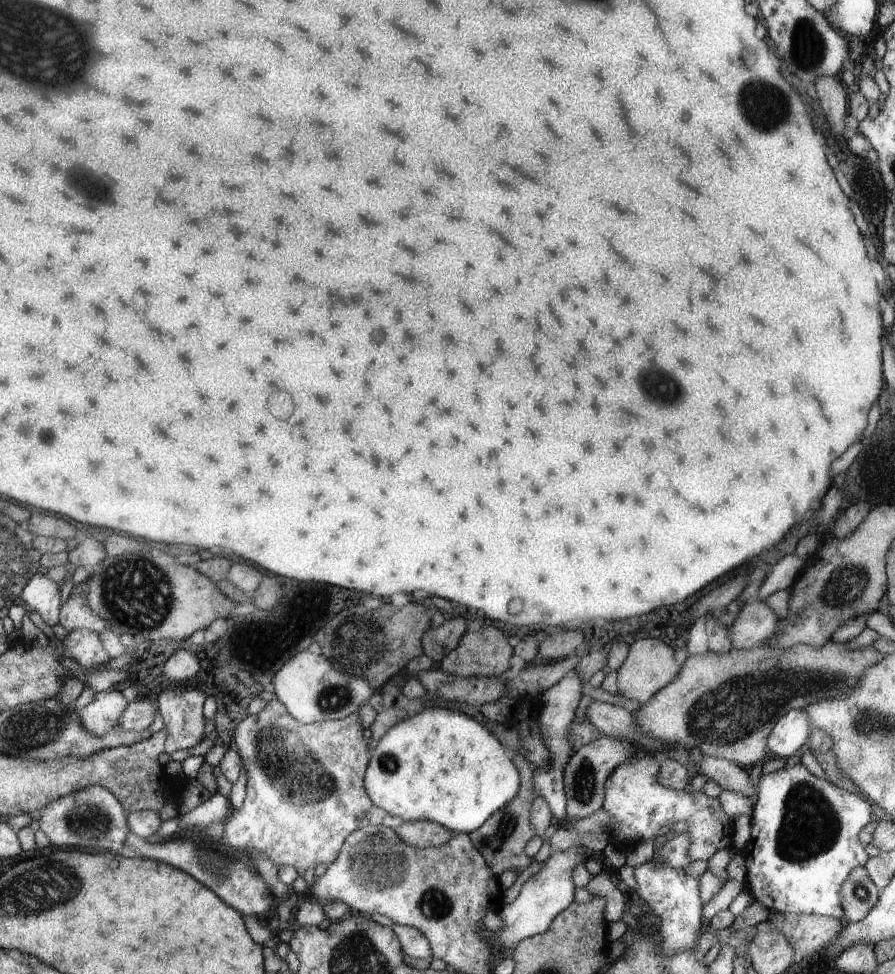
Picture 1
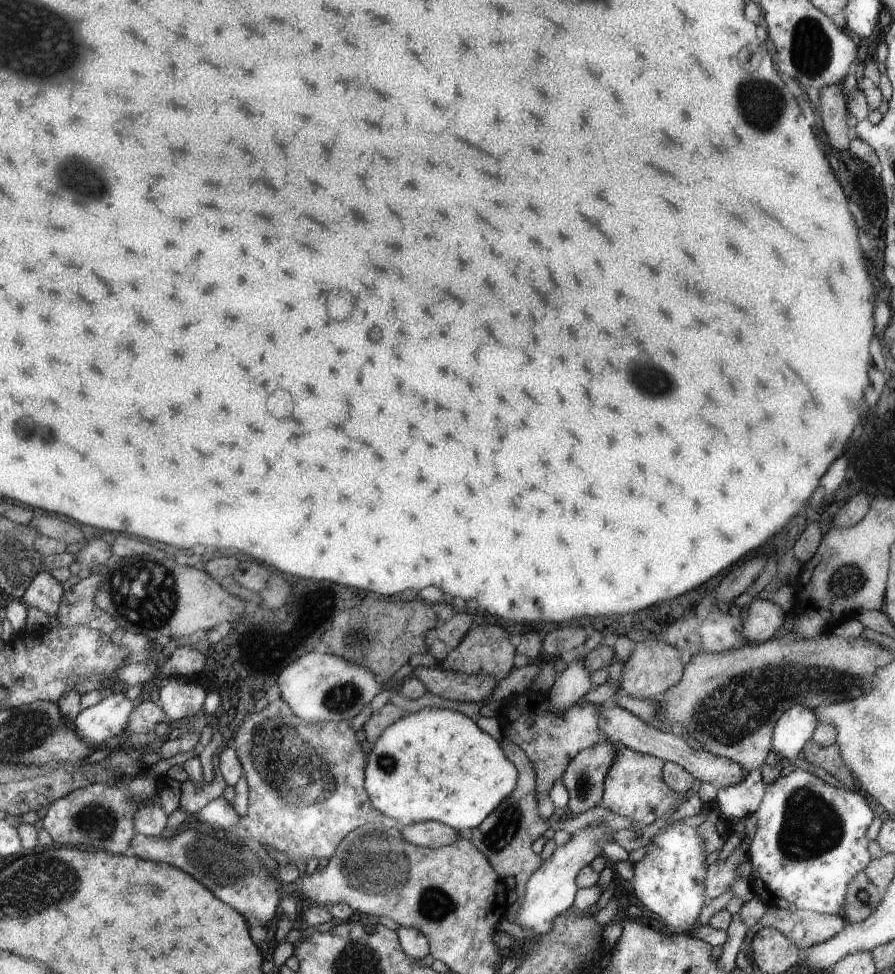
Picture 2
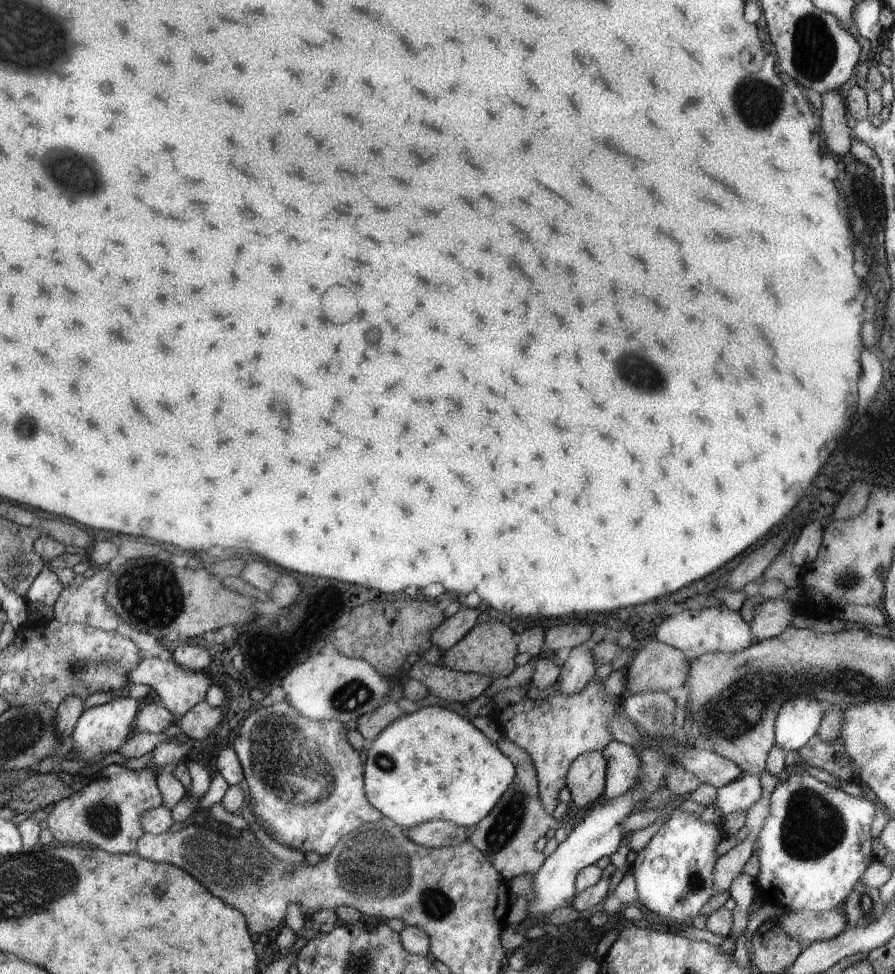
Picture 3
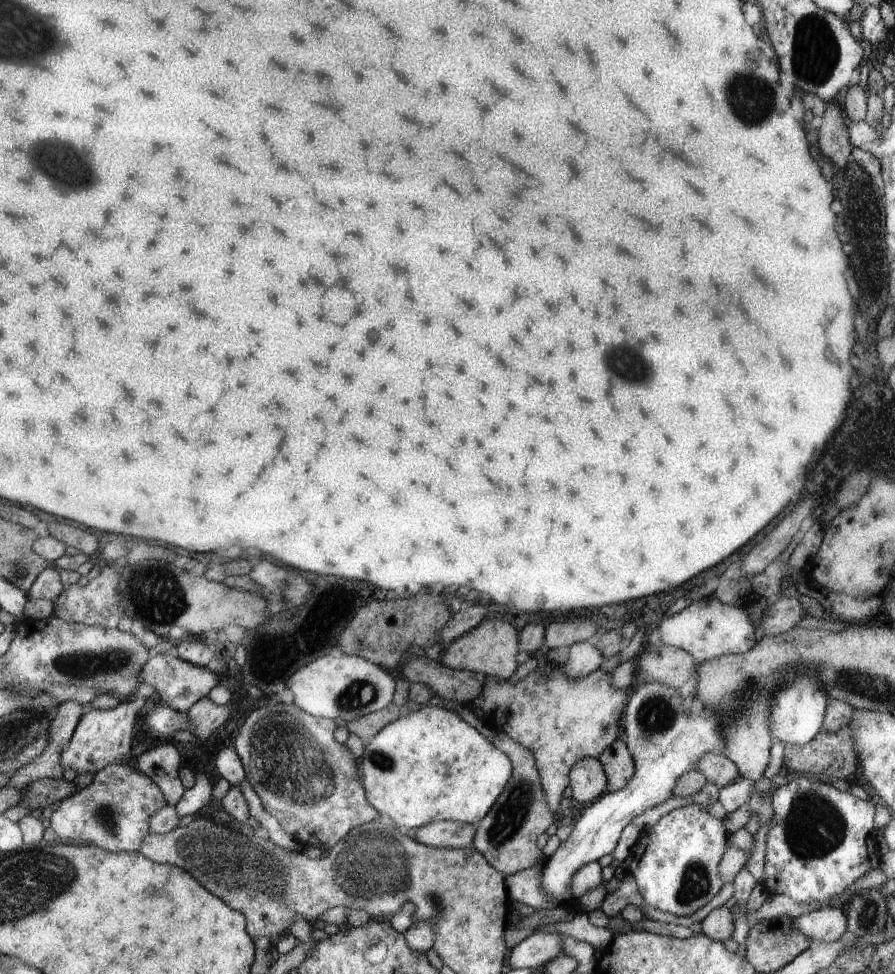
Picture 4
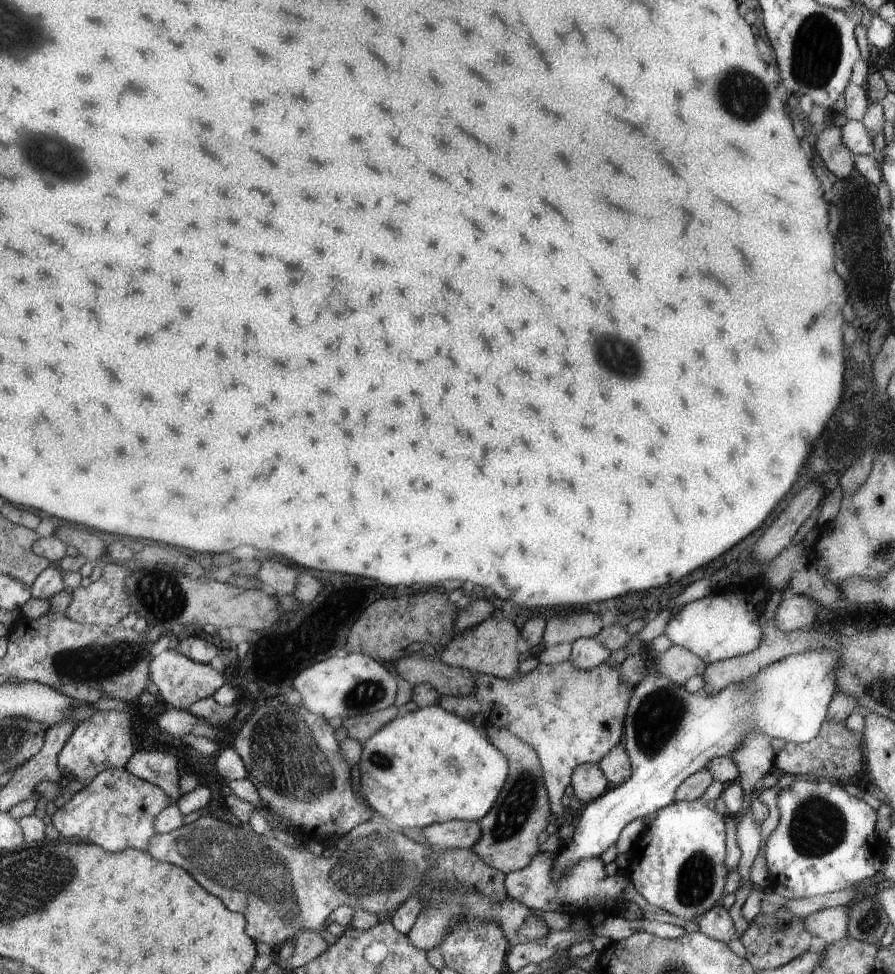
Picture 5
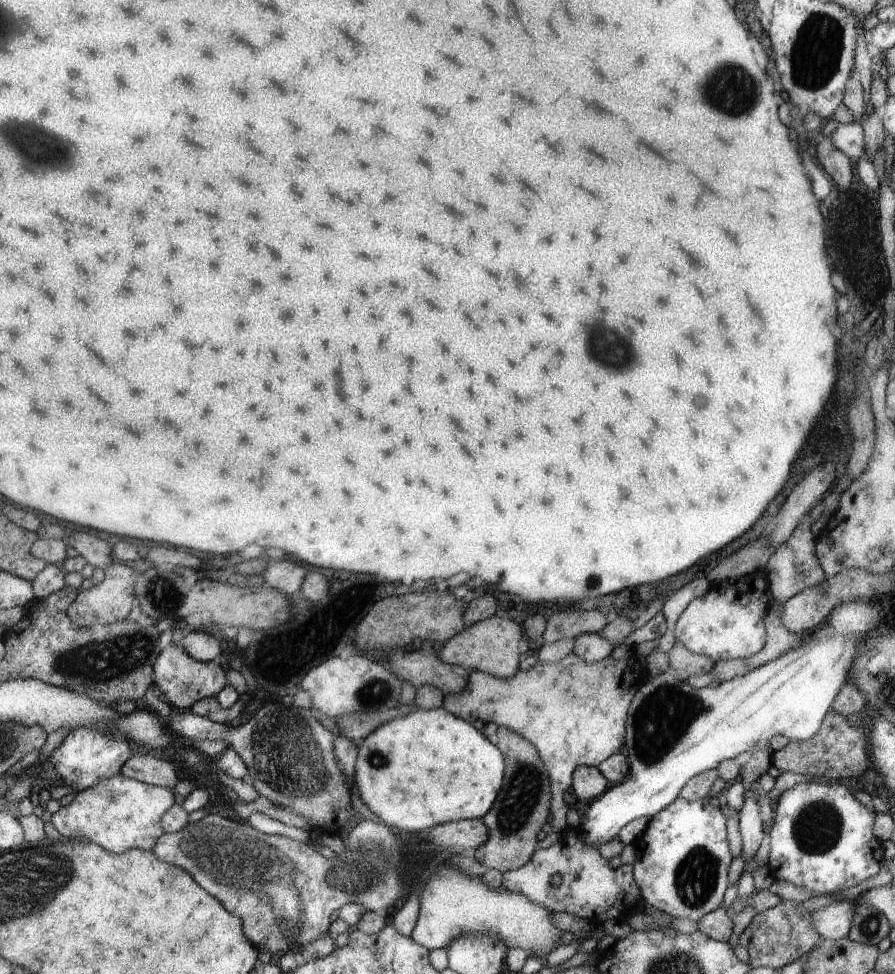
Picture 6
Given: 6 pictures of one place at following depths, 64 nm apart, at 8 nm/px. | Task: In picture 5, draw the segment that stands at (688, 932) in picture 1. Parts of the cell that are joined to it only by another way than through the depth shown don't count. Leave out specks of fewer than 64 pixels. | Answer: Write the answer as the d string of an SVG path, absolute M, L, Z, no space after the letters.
M703 800L693 802L673 802L659 810L655 820L643 828L643 834L631 844L629 848L629 866L627 866L627 878L633 882L635 890L647 900L651 906L661 908L663 912L669 912L677 918L689 920L697 914L705 914L715 906L719 896L723 894L727 870L725 870L725 816L719 816L711 808L705 806Z

